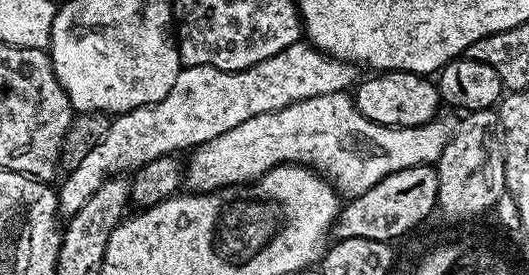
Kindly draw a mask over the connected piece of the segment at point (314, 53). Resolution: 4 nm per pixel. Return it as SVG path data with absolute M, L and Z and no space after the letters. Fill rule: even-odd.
M306 41L288 45L288 49L280 49L280 53L239 71L221 71L215 67L183 67L178 72L176 85L172 85L168 97L164 97L159 103L149 103L147 107L137 107L113 116L108 137L104 137L104 141L100 141L100 145L96 145L96 149L92 149L92 153L88 153L88 157L84 157L84 161L76 165L76 169L69 171L62 187L57 188L59 212L66 217L76 214L88 201L88 197L92 197L100 189L100 185L104 185L104 181L134 173L150 161L156 161L156 157L183 153L186 150L189 152L202 143L212 141L212 137L228 133L228 129L236 129L236 125L240 125L240 121L248 121L248 117L279 111L296 101L324 93L349 92L359 79L360 71L355 64L346 63L343 59L333 59Z

